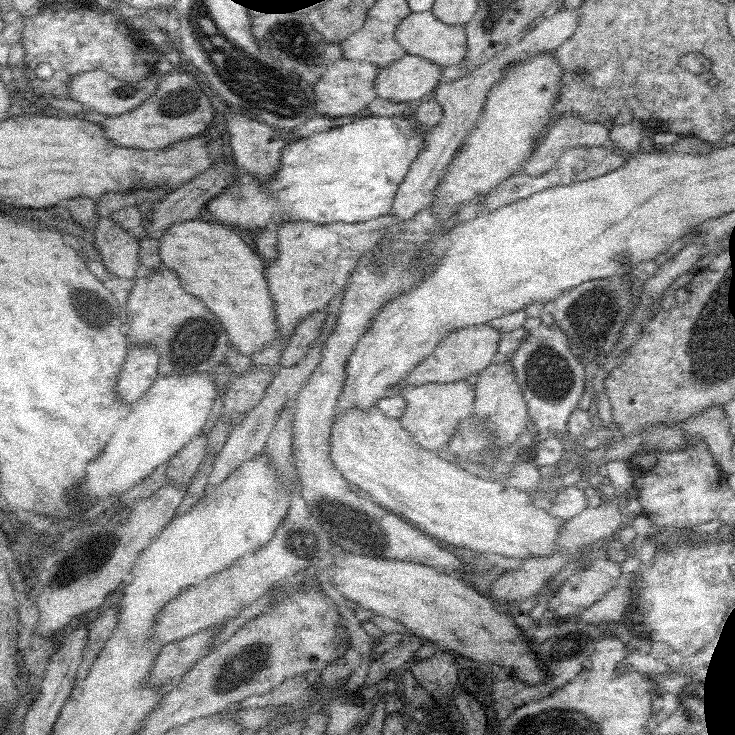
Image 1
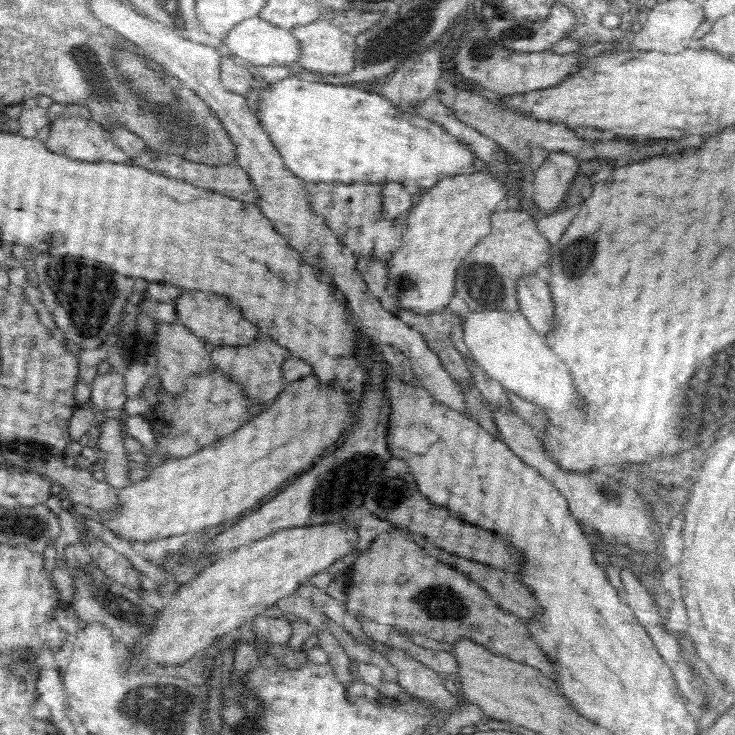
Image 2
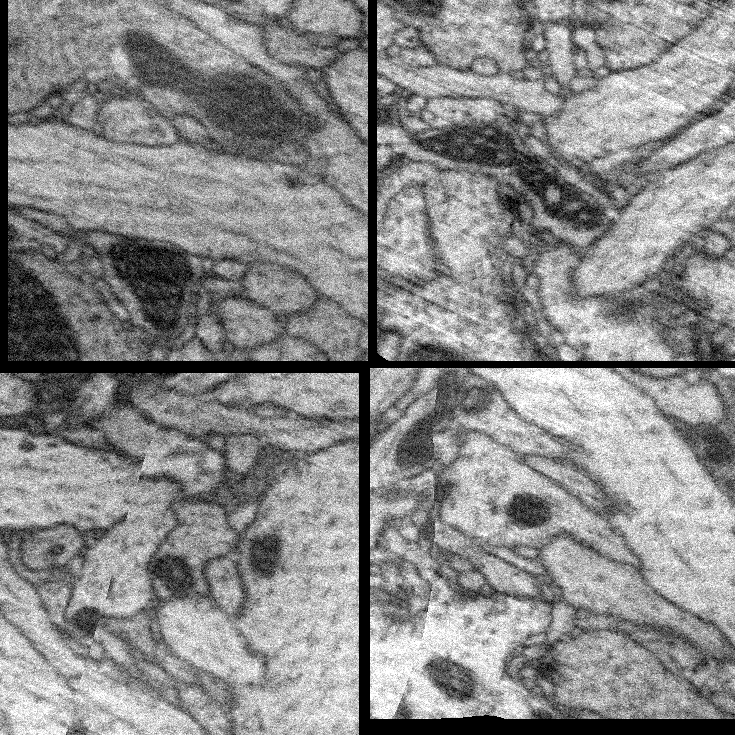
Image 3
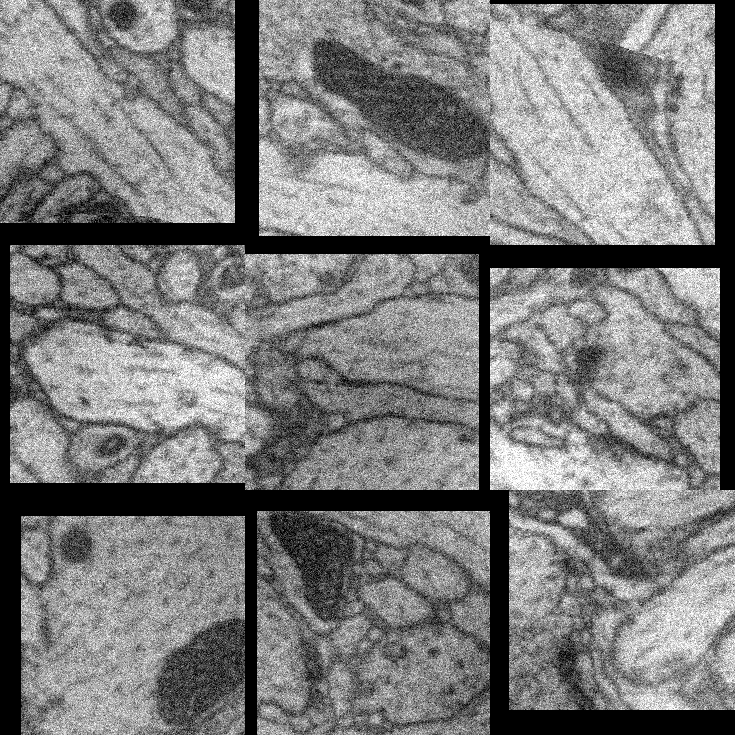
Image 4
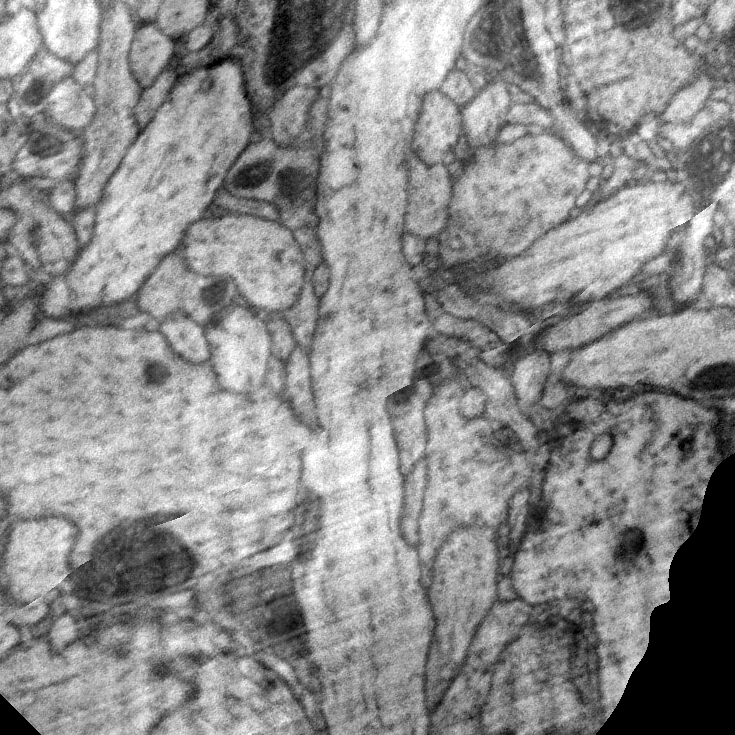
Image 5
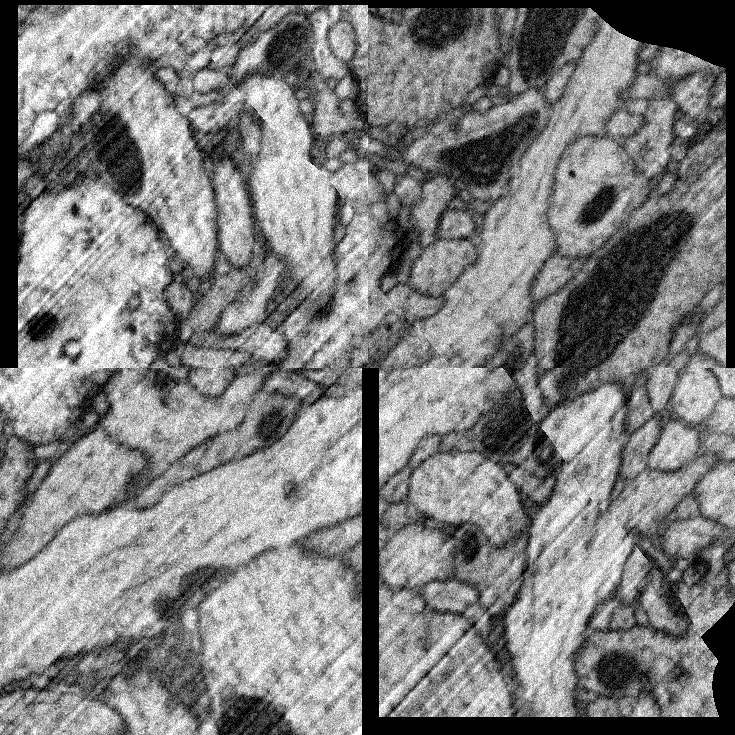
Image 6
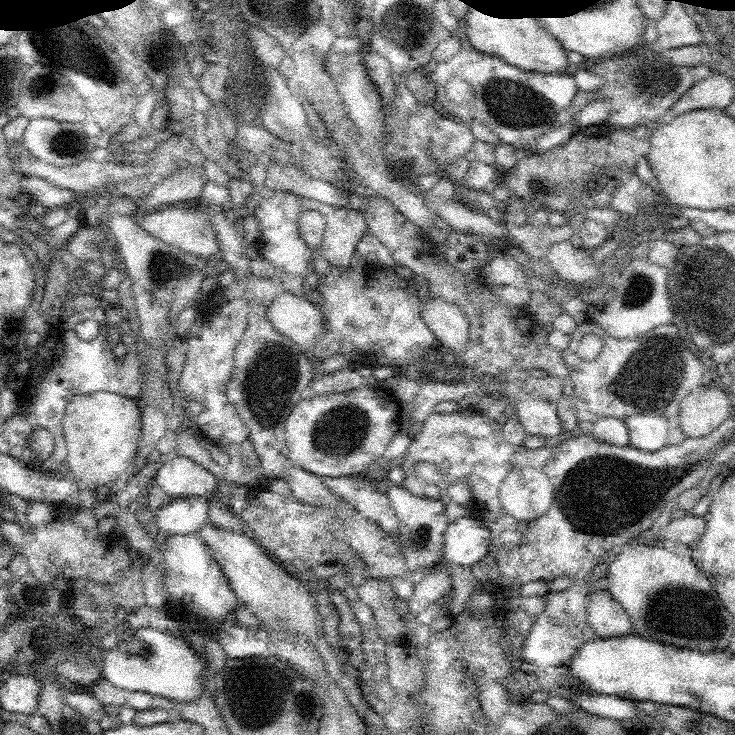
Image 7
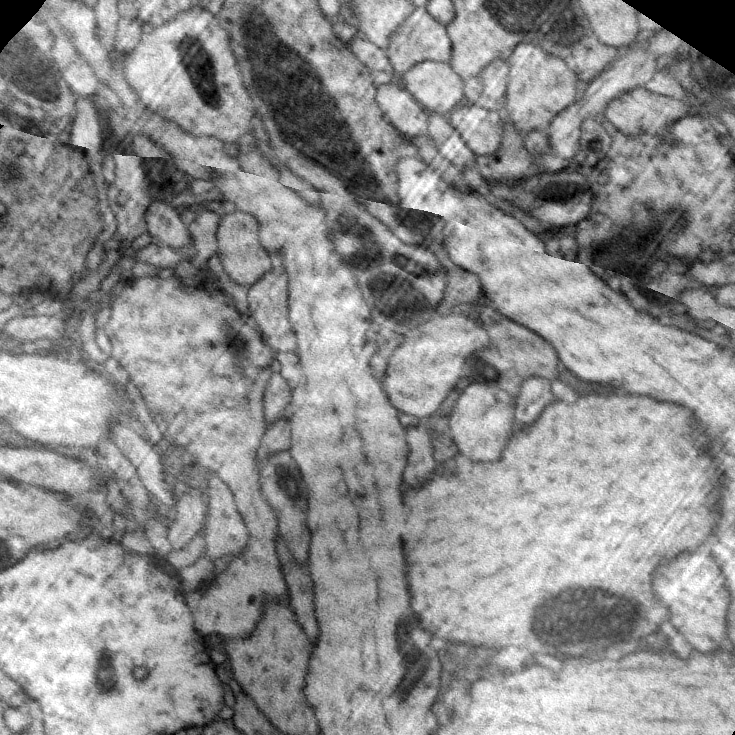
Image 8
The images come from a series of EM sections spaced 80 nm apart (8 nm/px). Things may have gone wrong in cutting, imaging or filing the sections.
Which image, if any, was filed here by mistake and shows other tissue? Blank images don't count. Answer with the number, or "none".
7

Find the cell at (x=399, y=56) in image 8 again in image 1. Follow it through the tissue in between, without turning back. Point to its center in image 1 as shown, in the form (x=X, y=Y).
(x=420, y=34)

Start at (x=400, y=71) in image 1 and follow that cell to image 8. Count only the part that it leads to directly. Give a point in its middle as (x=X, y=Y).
(x=437, y=87)

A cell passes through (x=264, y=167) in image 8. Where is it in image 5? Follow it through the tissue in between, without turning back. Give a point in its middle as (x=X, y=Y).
(x=368, y=12)

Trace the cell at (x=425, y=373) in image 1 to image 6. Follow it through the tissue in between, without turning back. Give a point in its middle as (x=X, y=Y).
(x=440, y=264)

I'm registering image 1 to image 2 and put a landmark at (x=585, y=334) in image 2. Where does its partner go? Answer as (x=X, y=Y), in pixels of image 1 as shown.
(x=100, y=397)

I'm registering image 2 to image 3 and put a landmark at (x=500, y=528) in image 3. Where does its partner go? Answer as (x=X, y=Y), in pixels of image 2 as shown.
(x=400, y=617)

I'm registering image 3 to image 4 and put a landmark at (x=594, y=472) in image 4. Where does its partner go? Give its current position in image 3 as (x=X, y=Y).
(x=452, y=607)

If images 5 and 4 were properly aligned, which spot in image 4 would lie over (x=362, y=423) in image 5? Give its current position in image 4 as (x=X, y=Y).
(x=150, y=199)

